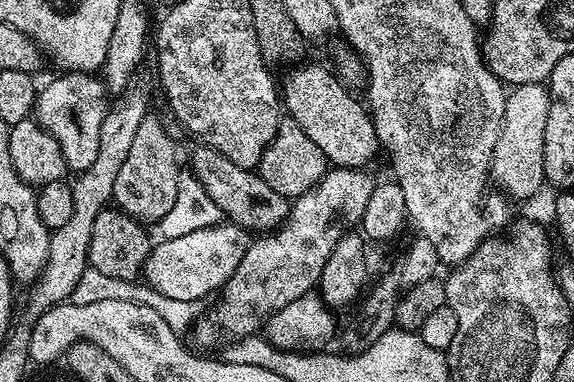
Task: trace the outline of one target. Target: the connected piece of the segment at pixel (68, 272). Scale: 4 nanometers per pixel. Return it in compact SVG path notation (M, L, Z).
M132 85L114 100L108 110L105 121L101 125L101 149L97 149L97 158L89 169L78 172L71 183L73 193L73 213L61 229L51 232L49 241L49 257L39 278L30 288L31 300L27 303L28 320L41 317L50 307L58 303L66 303L71 298L77 281L89 269L87 254L89 253L89 237L93 233L93 221L97 221L97 213L101 213L112 202L113 185L117 185L117 173L121 173L121 164L133 146L133 137L137 137L137 129L141 121L149 113L147 95L138 85Z

